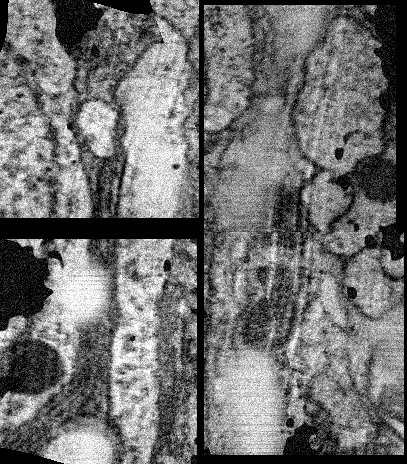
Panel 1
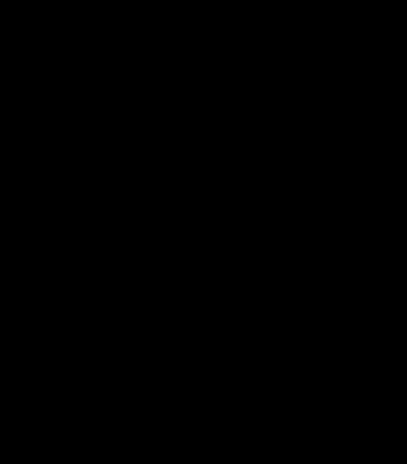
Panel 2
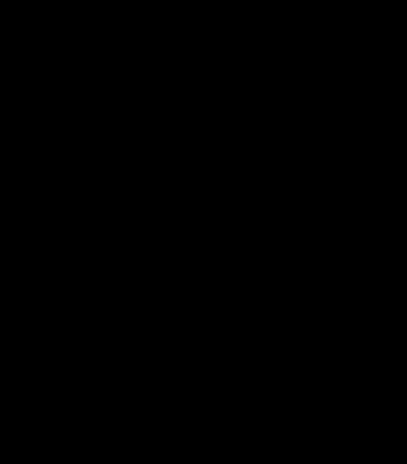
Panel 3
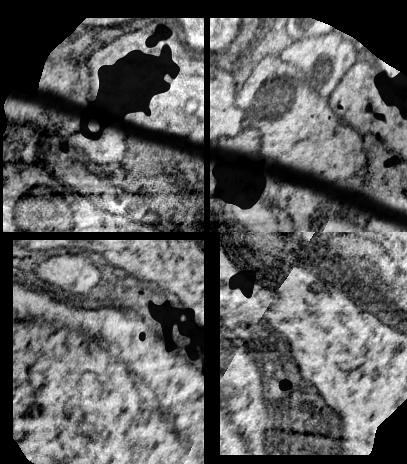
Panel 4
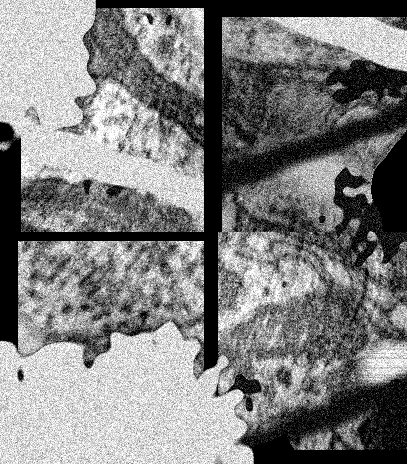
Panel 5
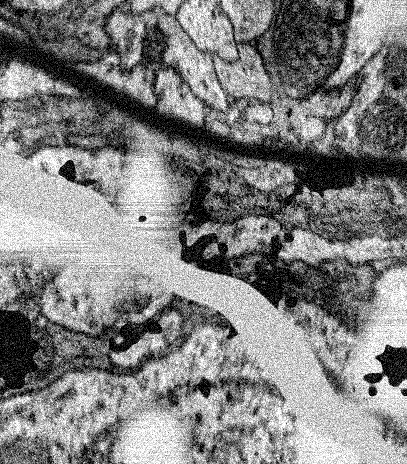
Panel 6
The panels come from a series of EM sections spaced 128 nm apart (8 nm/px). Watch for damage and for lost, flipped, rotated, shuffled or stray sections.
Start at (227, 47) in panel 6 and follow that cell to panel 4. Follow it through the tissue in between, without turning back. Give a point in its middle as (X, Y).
(361, 96)

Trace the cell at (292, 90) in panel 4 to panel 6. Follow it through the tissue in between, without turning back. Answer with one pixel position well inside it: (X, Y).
(156, 39)

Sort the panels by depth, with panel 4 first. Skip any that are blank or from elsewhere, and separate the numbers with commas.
4, 5, 1, 6

